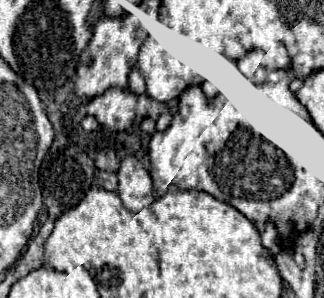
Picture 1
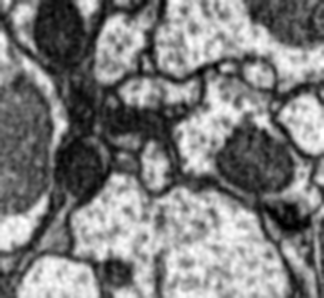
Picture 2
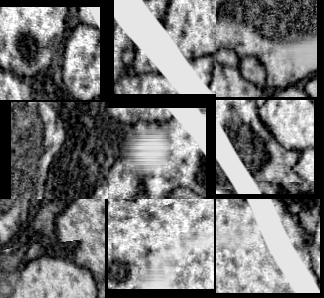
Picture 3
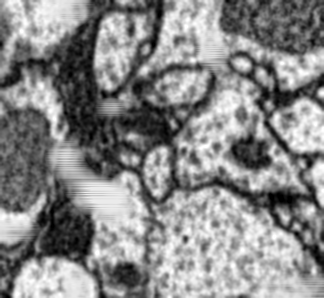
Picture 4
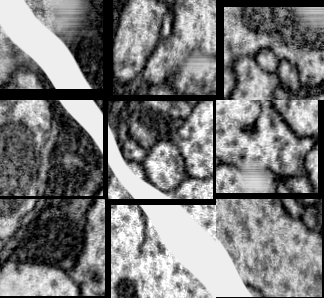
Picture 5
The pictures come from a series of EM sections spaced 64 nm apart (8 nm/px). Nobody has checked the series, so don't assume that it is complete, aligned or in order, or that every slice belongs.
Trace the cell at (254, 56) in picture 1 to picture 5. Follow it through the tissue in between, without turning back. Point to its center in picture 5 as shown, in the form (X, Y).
(289, 78)

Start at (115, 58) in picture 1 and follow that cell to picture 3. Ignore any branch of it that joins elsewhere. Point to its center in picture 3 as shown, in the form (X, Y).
(86, 61)

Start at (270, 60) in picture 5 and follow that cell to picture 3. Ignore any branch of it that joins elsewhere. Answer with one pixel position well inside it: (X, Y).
(224, 58)

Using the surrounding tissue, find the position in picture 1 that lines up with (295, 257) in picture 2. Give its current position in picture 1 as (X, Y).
(295, 258)

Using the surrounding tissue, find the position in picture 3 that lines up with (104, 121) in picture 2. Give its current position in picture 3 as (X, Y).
(99, 129)

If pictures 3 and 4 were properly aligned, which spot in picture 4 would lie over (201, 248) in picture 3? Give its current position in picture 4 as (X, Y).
(203, 253)

